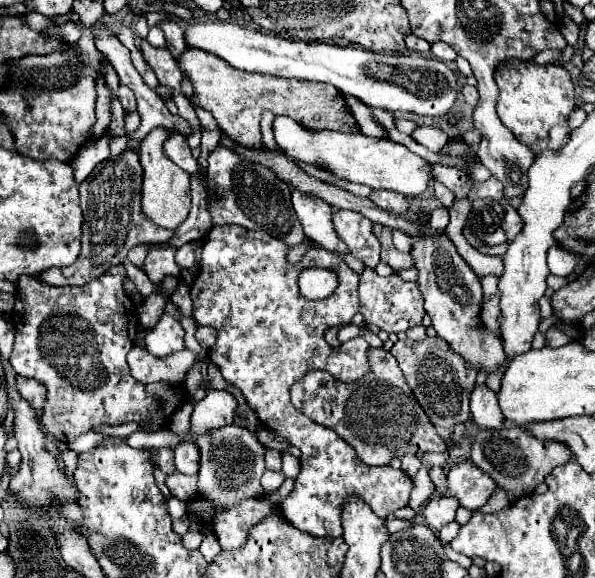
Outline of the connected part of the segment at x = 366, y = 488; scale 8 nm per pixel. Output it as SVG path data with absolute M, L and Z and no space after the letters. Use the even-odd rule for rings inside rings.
M218 225L208 231L204 237L204 249L202 249L202 269L198 277L192 283L190 297L194 305L194 319L198 325L212 325L218 331L216 345L212 347L212 361L220 369L222 377L236 385L250 409L258 415L260 423L266 429L272 429L274 433L288 439L294 447L302 451L300 457L300 475L296 477L294 491L282 501L280 509L282 515L292 521L294 527L300 531L314 535L314 537L340 537L342 535L342 521L340 521L340 509L342 503L350 495L362 497L372 511L376 511L380 517L388 517L400 507L408 505L408 497L412 491L412 481L402 469L392 469L390 465L382 467L370 467L366 465L356 451L332 429L318 425L314 421L304 417L298 409L294 409L290 401L290 387L300 381L308 371L328 371L336 381L340 383L356 383L362 377L370 373L368 365L368 349L370 345L361 338L355 337L340 347L330 347L324 339L324 331L330 327L342 327L350 323L350 319L359 311L358 298L359 276L346 263L342 263L334 253L328 253L326 249L310 247L302 261L290 263L288 261L288 245L284 245L280 239L264 233L264 231L248 231L238 225ZM304 267L336 267L340 277L340 287L332 297L322 301L312 301L300 295L298 291L298 275Z

